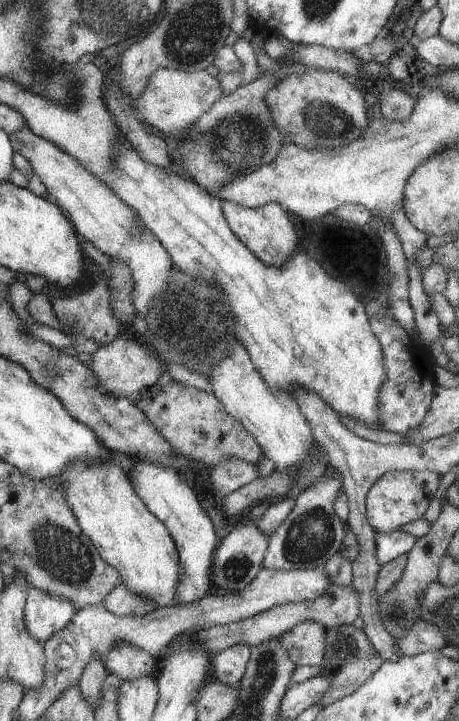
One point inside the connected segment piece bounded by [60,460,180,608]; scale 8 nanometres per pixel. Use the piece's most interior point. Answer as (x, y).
(128, 536)

